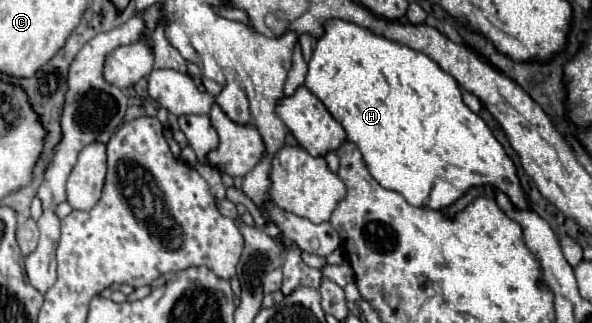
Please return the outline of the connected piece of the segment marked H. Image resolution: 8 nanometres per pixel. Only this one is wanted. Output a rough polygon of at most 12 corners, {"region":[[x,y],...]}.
{"region":[[329,20],[305,86],[369,174],[439,210],[529,208],[427,54]]}

